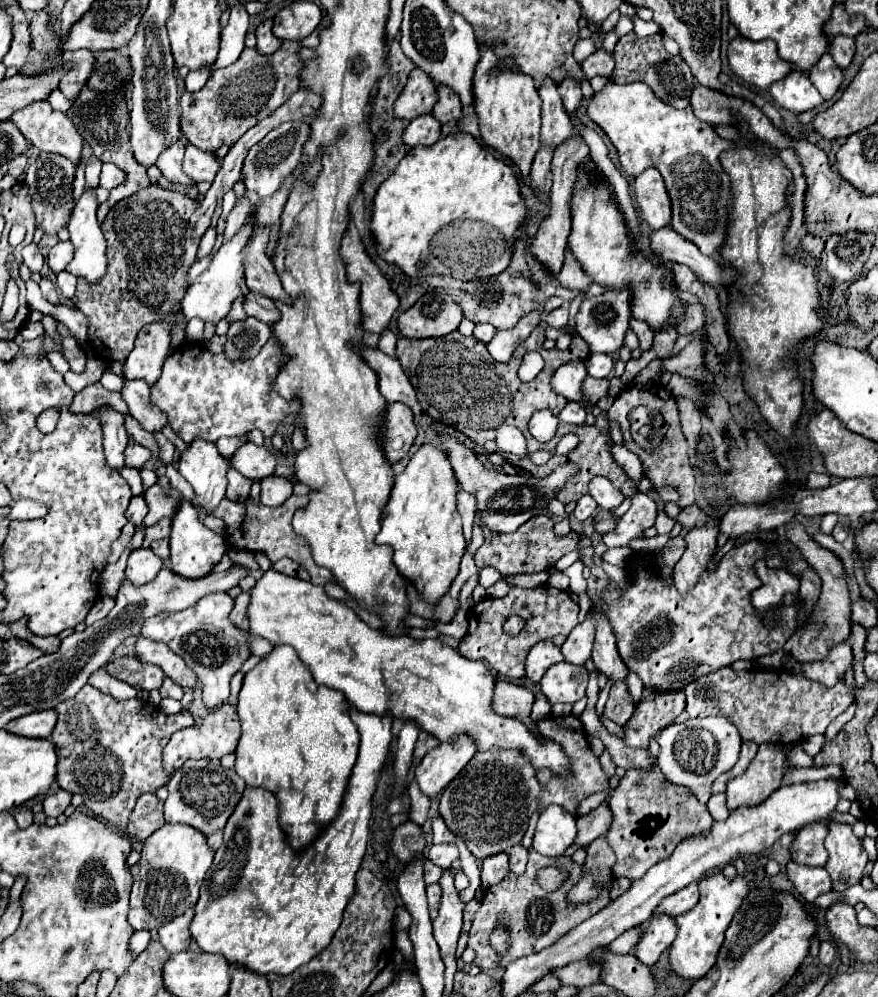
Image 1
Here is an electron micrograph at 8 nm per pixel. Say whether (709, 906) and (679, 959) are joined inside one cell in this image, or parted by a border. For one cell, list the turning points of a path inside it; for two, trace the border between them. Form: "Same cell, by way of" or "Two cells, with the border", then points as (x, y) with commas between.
Same cell, by way of (686, 945)

